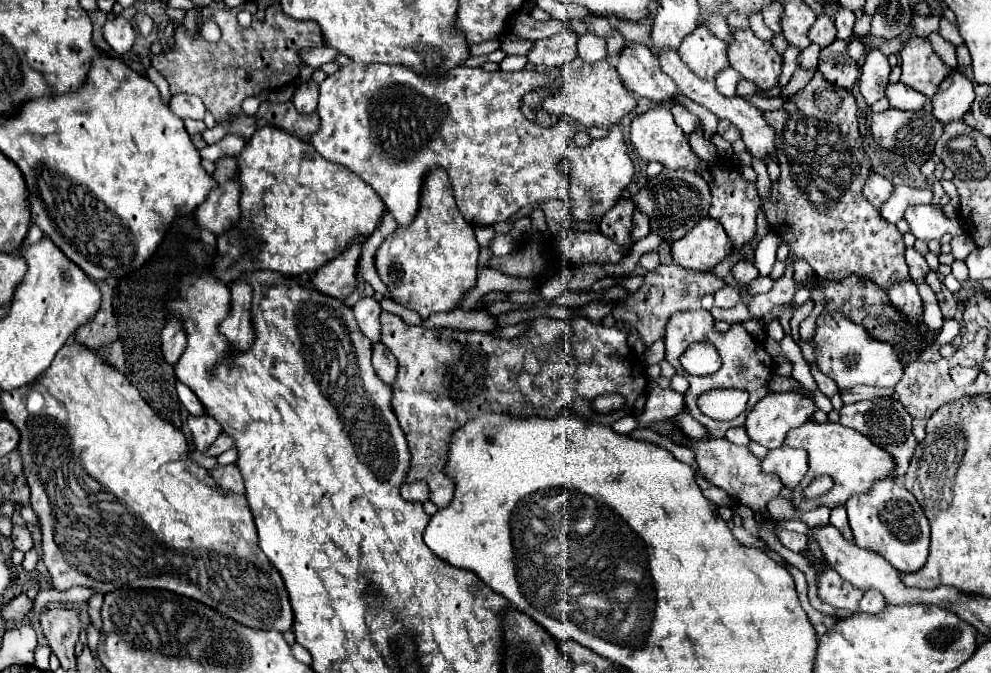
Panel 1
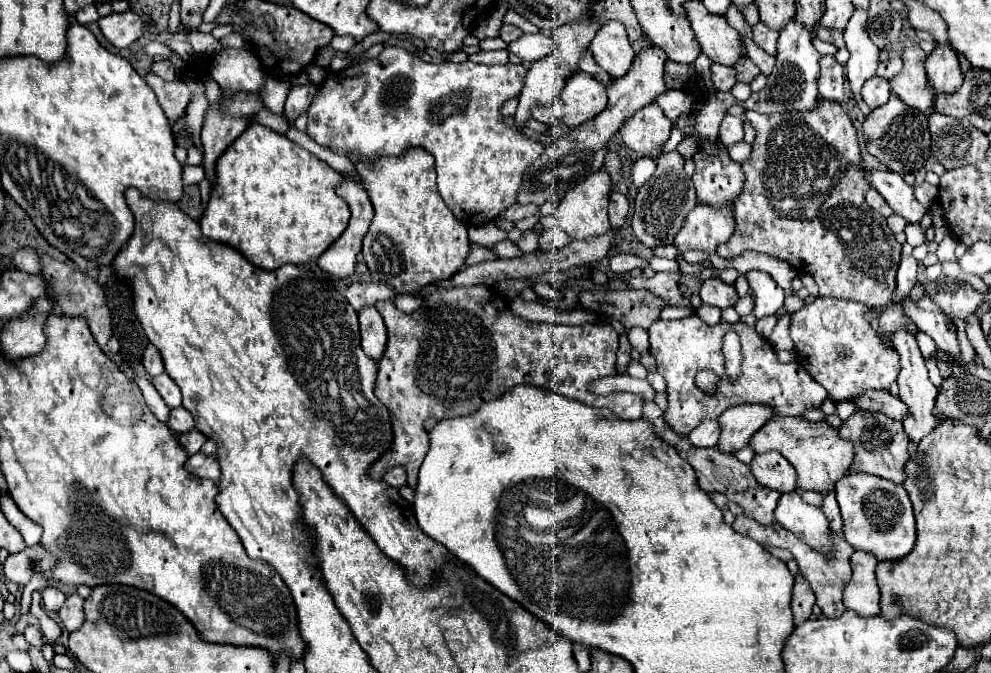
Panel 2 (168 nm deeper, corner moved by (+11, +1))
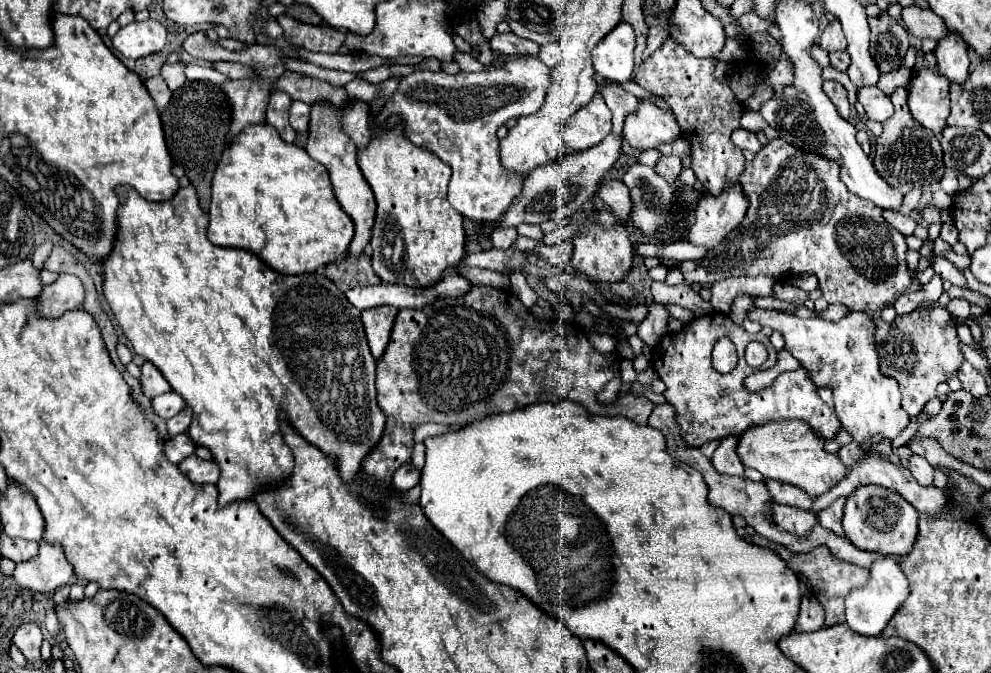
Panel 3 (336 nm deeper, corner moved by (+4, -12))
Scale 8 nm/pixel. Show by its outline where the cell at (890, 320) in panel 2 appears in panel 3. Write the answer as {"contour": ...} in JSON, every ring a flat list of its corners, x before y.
{"contour":[[932,308,928,312,914,310,910,314,896,316,894,322,884,322,878,314,872,316,874,342,880,356,880,372,898,380,902,392,902,408,910,416,918,416,924,404,936,398,936,386,946,382,948,376,960,370,964,354,960,350,960,338,950,322,946,308]]}

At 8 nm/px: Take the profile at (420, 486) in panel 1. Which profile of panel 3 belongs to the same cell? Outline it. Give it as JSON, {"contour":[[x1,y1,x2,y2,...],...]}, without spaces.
{"contour":[[408,462,408,464,402,464,396,472,394,472,394,476,392,476,392,482,394,482,394,486,398,488,398,490,410,490,410,488,414,488,418,482,420,482,420,472]]}

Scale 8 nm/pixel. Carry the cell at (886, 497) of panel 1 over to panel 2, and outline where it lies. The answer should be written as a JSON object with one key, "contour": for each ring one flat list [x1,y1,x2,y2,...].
{"contour":[[849,473,835,485,843,517,843,537,855,551,871,553,877,561,899,561,915,547,915,519,903,485,867,475]]}

